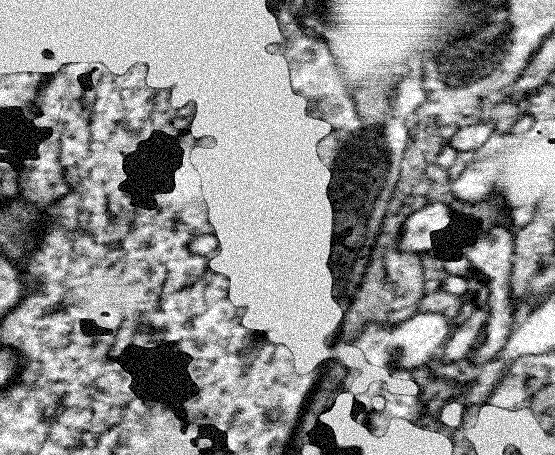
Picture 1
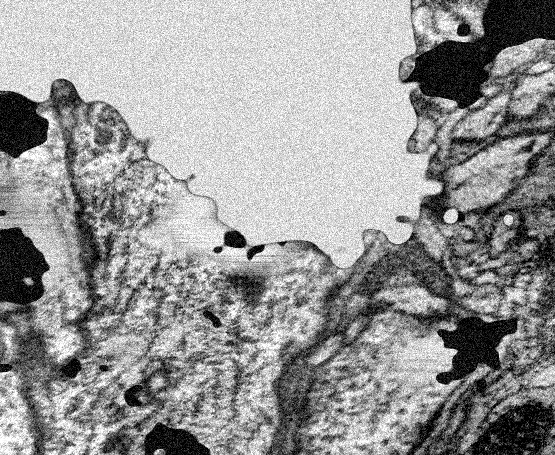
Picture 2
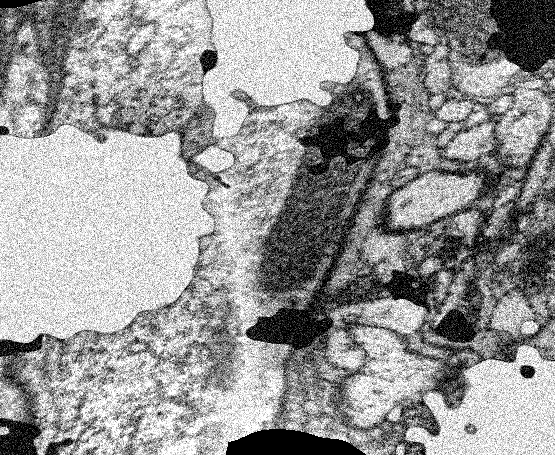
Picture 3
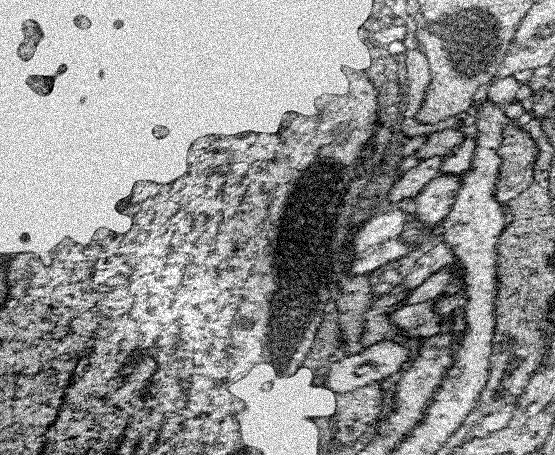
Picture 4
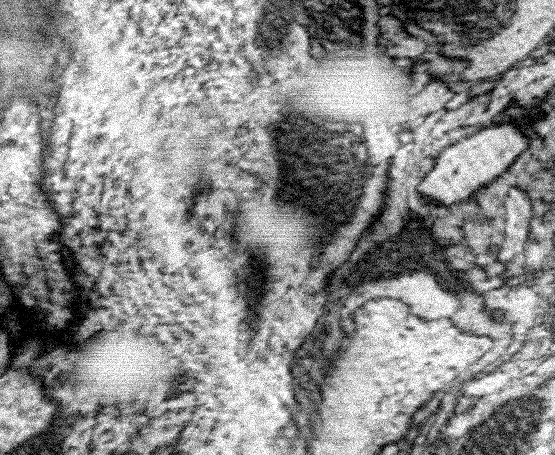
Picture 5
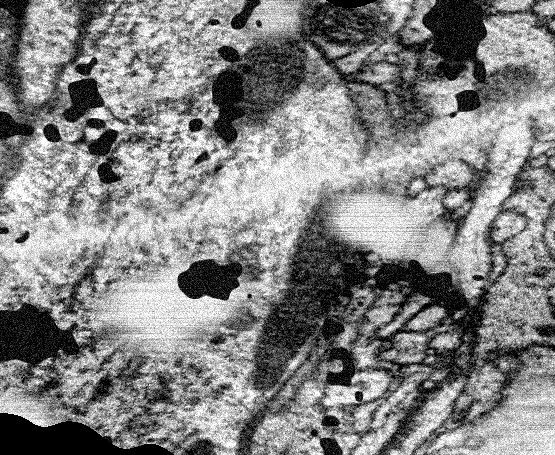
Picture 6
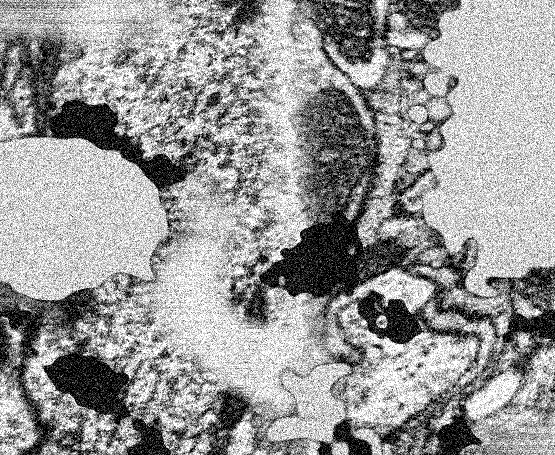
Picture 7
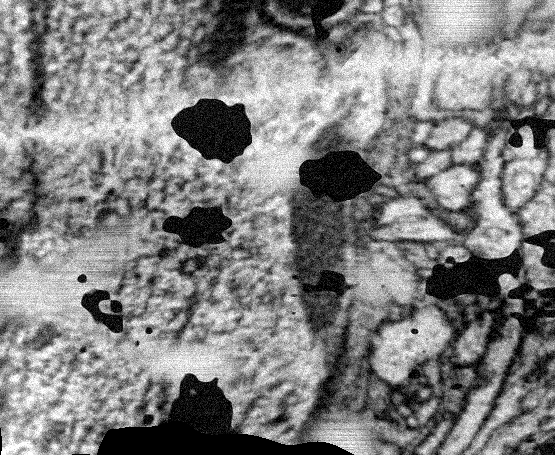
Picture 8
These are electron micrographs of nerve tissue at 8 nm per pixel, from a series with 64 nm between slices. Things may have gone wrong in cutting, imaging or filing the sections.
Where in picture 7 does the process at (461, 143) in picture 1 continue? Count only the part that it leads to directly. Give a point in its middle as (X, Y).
(443, 106)

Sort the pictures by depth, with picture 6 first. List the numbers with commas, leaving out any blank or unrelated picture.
6, 4, 8, 1, 3, 7, 5, 2

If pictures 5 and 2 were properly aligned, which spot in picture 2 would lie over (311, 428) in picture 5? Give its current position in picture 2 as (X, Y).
(302, 452)

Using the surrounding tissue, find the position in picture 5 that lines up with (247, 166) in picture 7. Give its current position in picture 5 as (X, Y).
(216, 151)

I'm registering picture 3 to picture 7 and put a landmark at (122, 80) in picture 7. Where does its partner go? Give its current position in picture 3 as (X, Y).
(130, 89)

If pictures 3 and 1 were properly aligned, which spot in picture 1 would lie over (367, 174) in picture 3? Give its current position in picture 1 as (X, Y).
(391, 195)

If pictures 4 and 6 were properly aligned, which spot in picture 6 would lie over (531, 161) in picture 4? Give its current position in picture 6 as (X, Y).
(536, 199)

